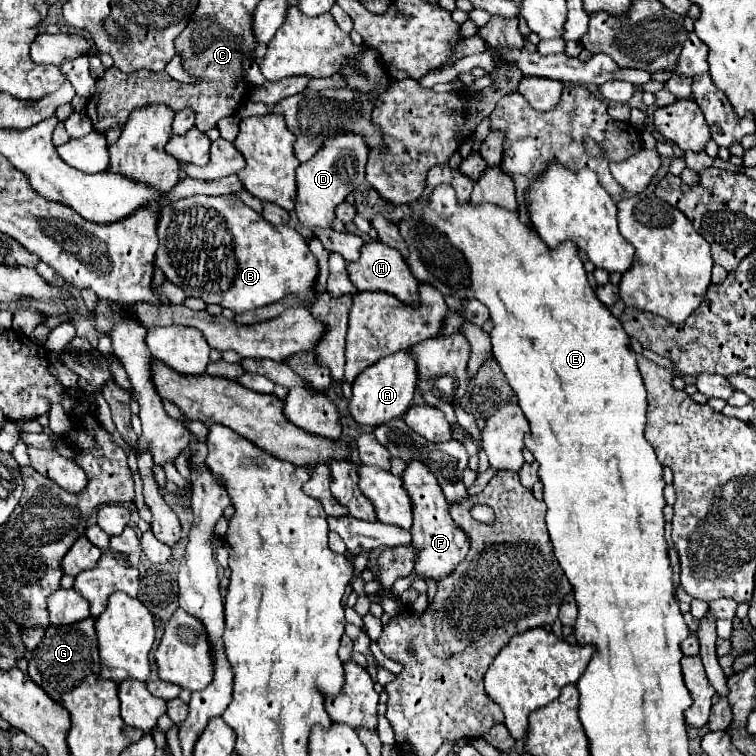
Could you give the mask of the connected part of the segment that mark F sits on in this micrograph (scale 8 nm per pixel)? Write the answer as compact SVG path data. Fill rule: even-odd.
M413 462L407 464L407 470L403 472L403 482L405 488L409 488L409 496L413 496L413 526L411 526L411 536L413 542L411 546L415 548L415 568L409 576L399 578L393 588L391 594L401 594L405 590L411 588L411 584L415 580L443 580L445 576L449 576L469 554L469 536L457 528L455 520L449 514L449 502L445 500L441 486L437 484L437 478L425 468L425 464L421 462Z

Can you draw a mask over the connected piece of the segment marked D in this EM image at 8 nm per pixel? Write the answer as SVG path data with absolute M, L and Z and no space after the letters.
M339 136L325 144L313 160L301 164L297 168L297 200L295 212L299 222L307 230L315 228L333 228L335 222L335 208L345 202L345 198L355 190L355 186L365 182L365 164L367 164L369 150L365 148L365 140L361 136Z

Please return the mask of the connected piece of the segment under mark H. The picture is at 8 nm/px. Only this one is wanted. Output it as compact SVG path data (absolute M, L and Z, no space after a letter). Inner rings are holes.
M367 242L361 252L361 258L357 262L349 262L347 268L349 278L357 286L357 290L381 290L393 294L395 298L409 306L419 304L419 280L409 272L405 258L395 248L389 248L381 242Z

